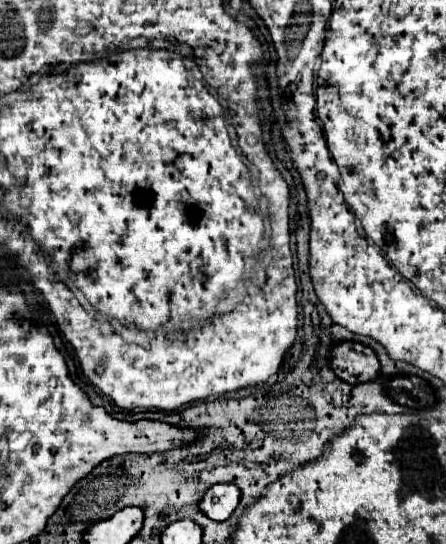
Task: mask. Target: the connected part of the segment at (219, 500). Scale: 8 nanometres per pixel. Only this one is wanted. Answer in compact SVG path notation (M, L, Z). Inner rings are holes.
M216 484L212 486L200 500L198 500L198 508L200 512L204 512L210 520L216 522L224 522L238 506L240 500L240 490L232 484Z

